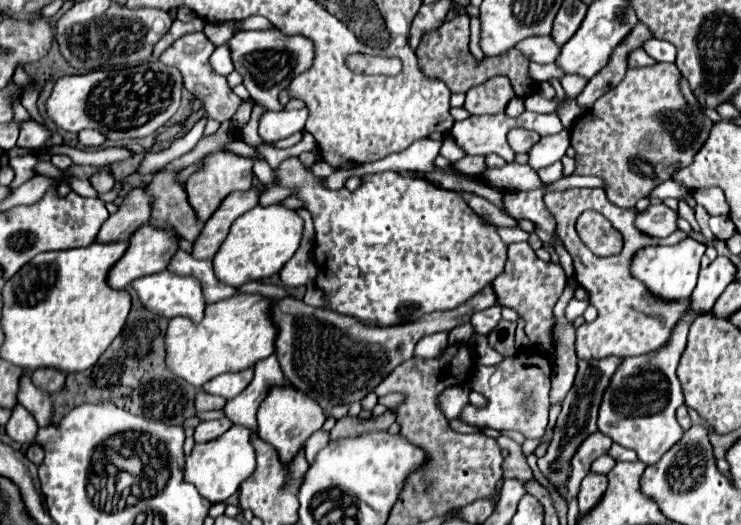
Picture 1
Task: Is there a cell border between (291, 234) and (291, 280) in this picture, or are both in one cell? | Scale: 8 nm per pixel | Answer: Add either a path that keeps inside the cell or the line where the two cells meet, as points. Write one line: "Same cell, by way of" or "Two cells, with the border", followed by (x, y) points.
Two cells, with the border (279, 275), (282, 268), (298, 251), (303, 238), (304, 220), (302, 220), (297, 210)

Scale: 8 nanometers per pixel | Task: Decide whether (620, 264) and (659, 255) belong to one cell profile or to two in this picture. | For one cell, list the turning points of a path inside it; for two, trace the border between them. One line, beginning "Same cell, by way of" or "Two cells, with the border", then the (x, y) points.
Two cells, with the border (682, 240), (682, 242), (678, 242), (675, 246), (647, 247), (636, 252), (631, 263), (631, 273), (638, 280), (646, 284), (647, 287)

